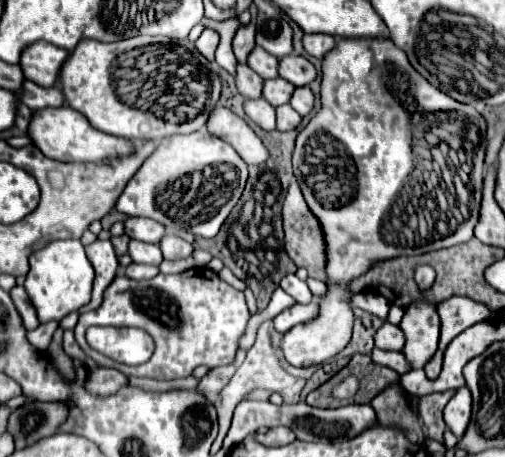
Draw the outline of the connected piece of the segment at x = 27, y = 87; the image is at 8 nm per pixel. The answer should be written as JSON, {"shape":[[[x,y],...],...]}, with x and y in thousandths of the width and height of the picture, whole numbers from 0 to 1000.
{"shape":[[[46,175],[46,193],[42,193],[42,223],[53,228],[61,241],[77,241],[77,236],[93,236],[93,232],[125,232],[129,214],[121,206],[121,197],[113,188],[105,193],[85,193],[77,184],[65,184],[61,175]]]}

